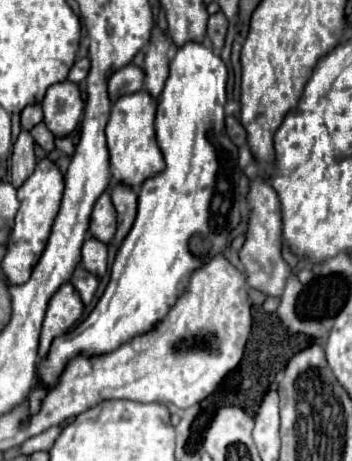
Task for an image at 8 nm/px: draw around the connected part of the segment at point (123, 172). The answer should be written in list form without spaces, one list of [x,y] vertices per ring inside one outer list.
[[[148,91],[122,95],[112,105],[112,113],[110,113],[110,119],[106,125],[106,137],[108,137],[114,183],[126,183],[128,187],[138,187],[150,175],[156,175],[158,171],[162,171],[164,159],[162,159],[162,151],[156,143],[154,115],[156,115],[156,101]]]

